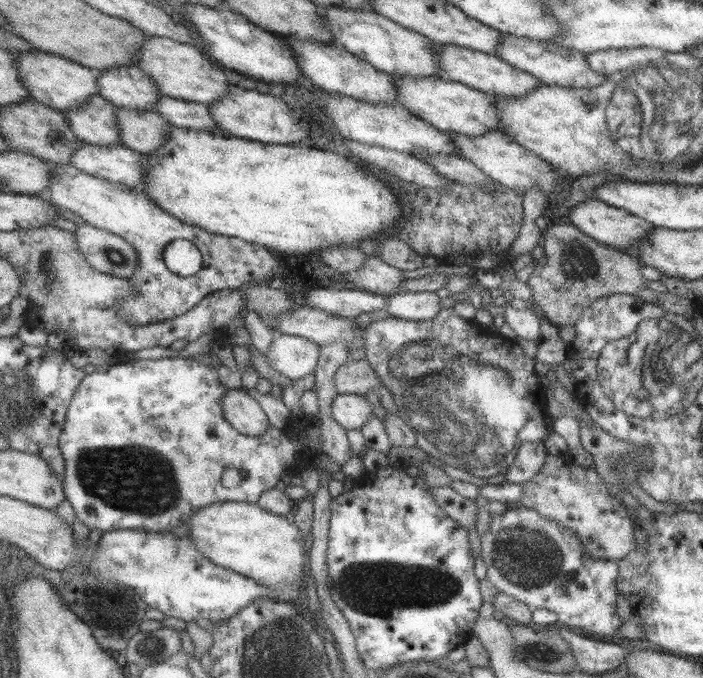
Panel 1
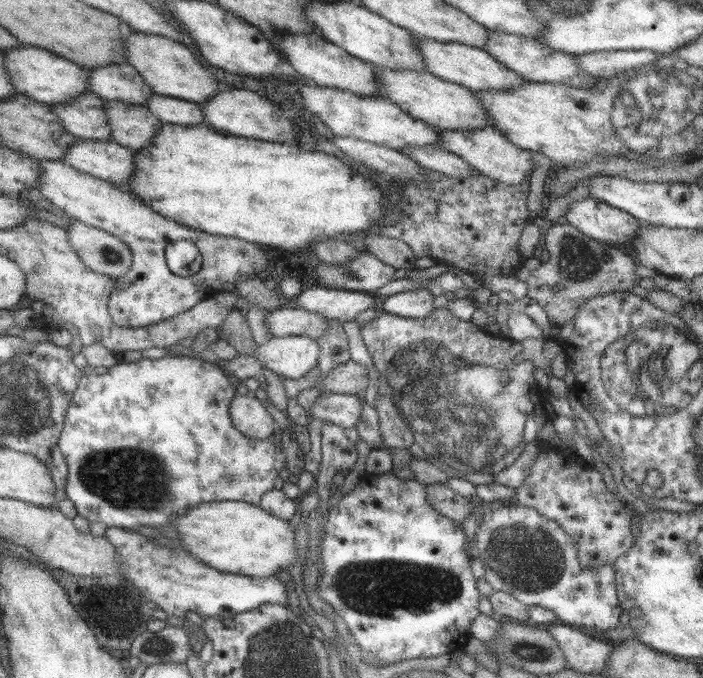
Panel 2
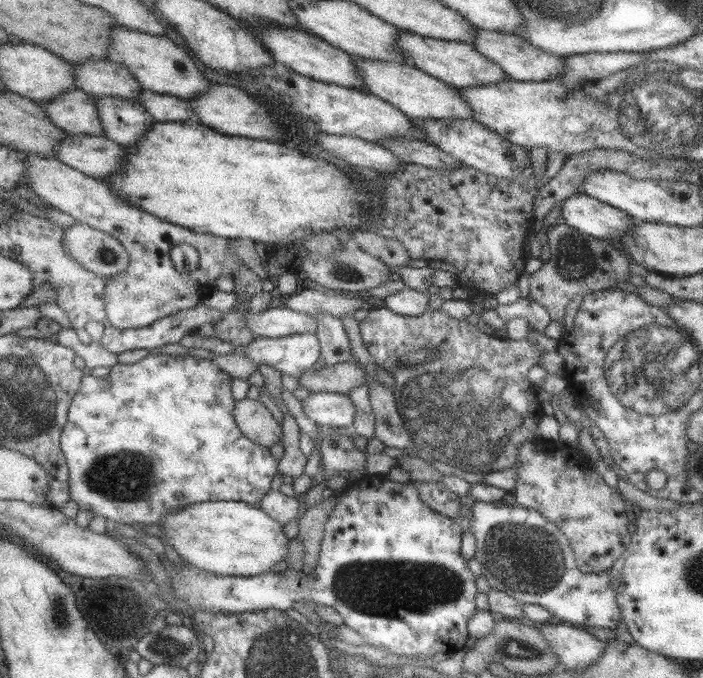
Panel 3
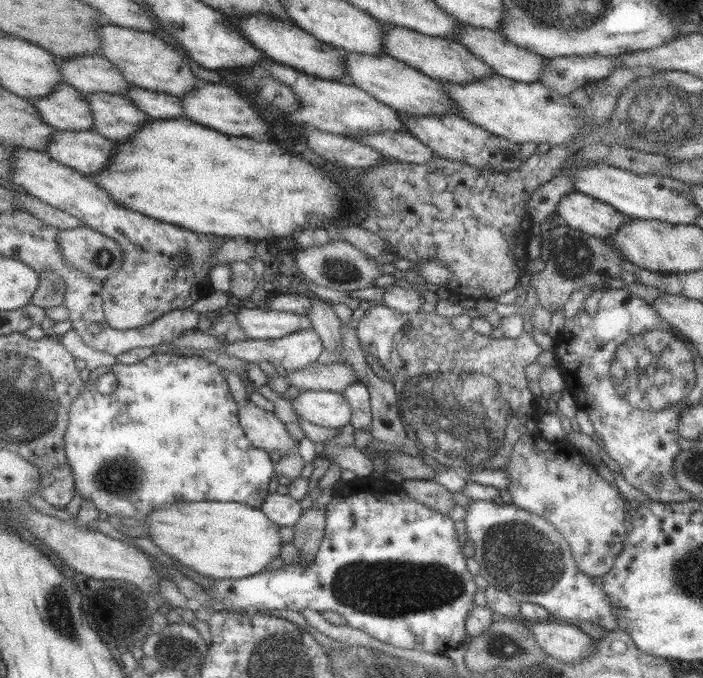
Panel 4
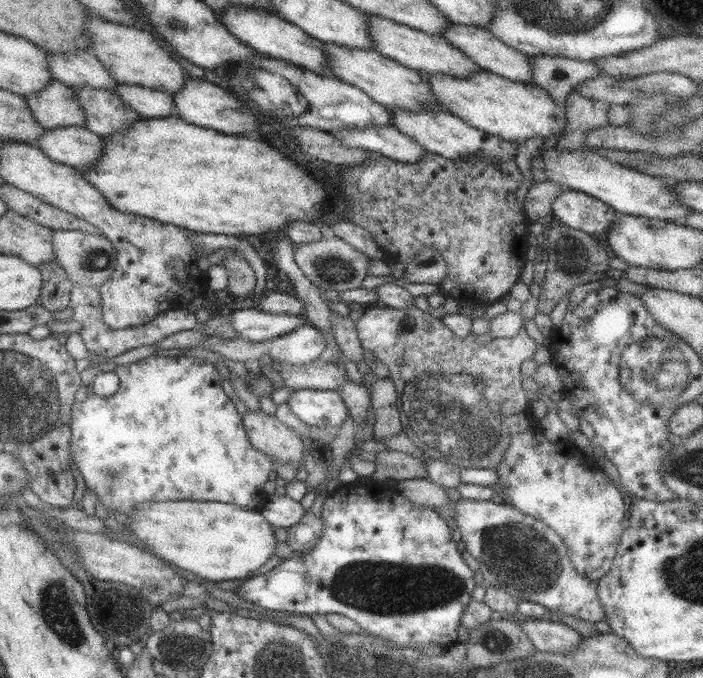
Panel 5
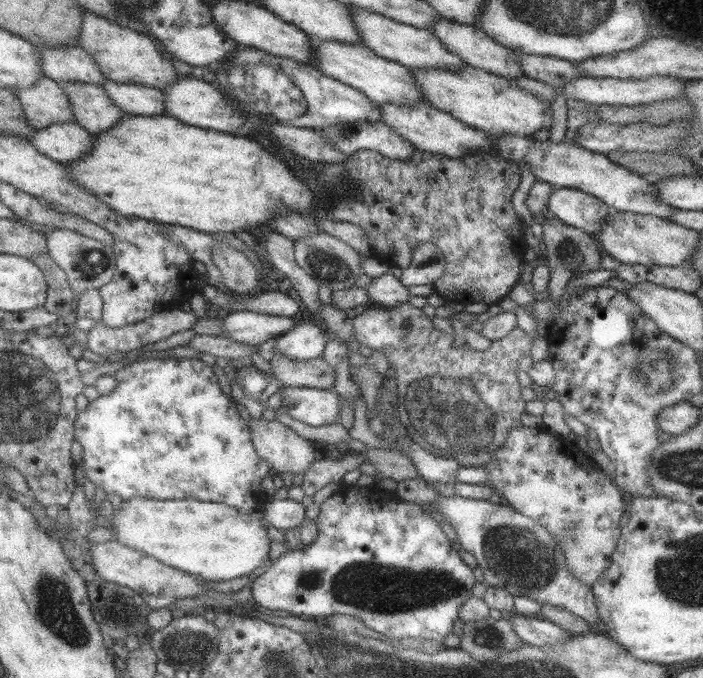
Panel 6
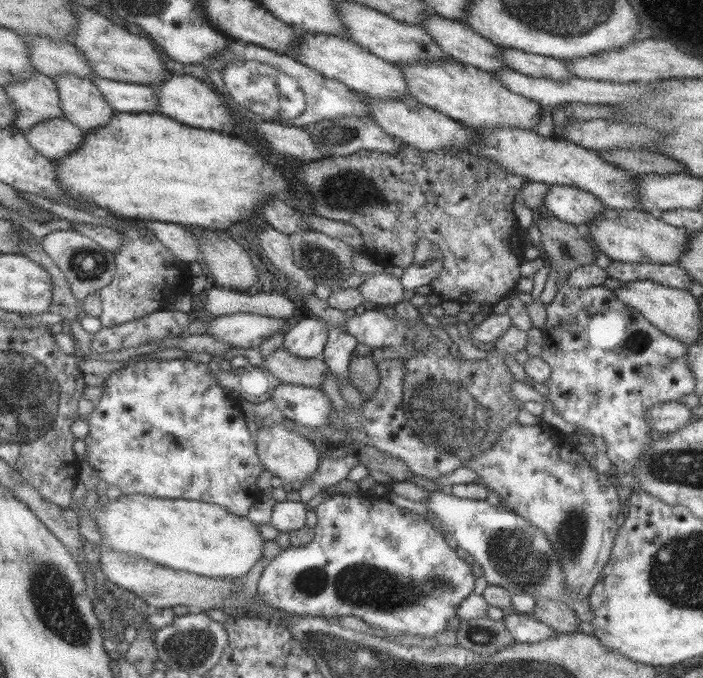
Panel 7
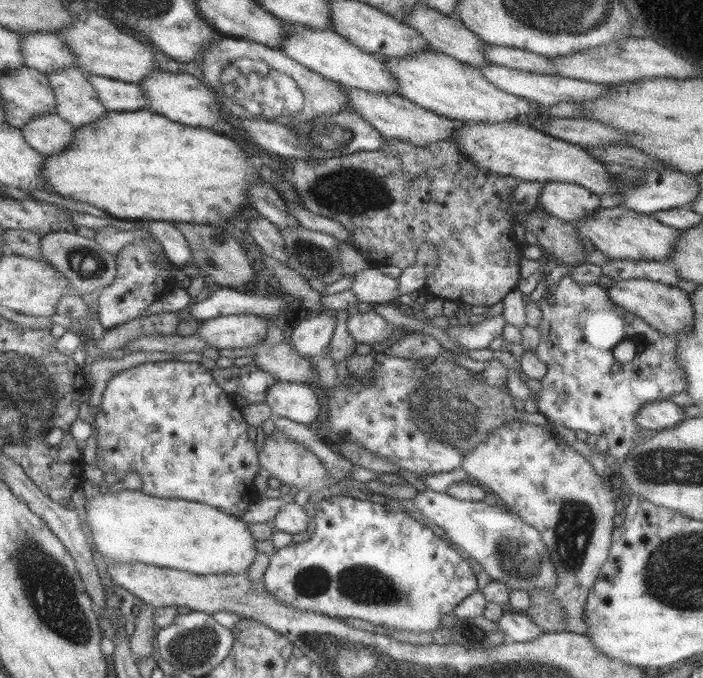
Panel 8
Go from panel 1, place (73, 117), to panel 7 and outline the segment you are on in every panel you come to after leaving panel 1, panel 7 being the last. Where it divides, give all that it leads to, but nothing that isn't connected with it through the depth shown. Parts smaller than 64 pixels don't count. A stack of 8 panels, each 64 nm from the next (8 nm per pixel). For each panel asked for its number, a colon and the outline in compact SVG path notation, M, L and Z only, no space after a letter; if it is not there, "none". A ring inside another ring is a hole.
2: M81 92L69 102L51 104L51 112L71 136L83 140L111 140L105 102L93 92Z
3: M69 88L55 96L53 100L39 102L45 110L45 116L49 122L57 128L61 128L67 134L97 134L103 136L103 128L97 116L95 100L91 94Z
4: M59 82L53 92L49 92L47 96L41 96L41 98L31 98L35 110L37 110L37 116L53 130L91 130L93 128L93 120L91 120L91 108L89 104L85 102L85 94L75 90L73 86L69 84L63 84Z
5: M49 80L45 88L33 94L23 94L33 120L49 130L61 126L83 126L83 112L77 104L75 90L59 80Z
6: M41 76L31 88L11 88L11 92L21 102L25 120L33 130L55 122L73 122L73 112L61 84L47 76Z
7: M33 70L31 76L25 76L23 80L13 80L11 84L5 84L1 88L9 102L13 102L13 126L21 132L31 128L33 124L39 124L41 120L63 118L57 86L49 76L41 72Z

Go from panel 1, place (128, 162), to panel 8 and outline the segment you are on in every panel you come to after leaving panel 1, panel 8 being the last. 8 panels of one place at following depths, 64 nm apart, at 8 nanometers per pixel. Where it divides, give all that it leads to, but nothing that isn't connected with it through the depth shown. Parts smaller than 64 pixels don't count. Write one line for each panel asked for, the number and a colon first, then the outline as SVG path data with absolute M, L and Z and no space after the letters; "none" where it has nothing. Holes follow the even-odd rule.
2: M77 138L75 144L69 144L69 148L65 148L63 162L73 166L79 172L85 172L87 176L95 176L95 178L105 180L113 186L123 186L133 176L135 152L113 142L113 140L83 140L83 138Z
3: M67 134L51 156L69 168L75 168L95 180L103 180L105 176L121 170L125 148L97 134Z
4: M57 130L45 144L45 154L85 176L101 172L113 156L113 142L93 130Z
5: M75 124L41 132L35 146L57 164L67 164L79 172L101 156L103 138Z
6: M55 122L45 128L35 128L29 142L43 156L67 164L89 152L93 136L75 122Z
7: M51 118L41 120L39 124L33 124L31 128L23 130L25 140L49 160L59 160L69 156L73 150L81 146L83 130L73 126L69 120L63 118Z
8: M39 114L21 126L25 142L35 148L35 152L49 156L65 150L73 140L75 128L65 122L59 114Z

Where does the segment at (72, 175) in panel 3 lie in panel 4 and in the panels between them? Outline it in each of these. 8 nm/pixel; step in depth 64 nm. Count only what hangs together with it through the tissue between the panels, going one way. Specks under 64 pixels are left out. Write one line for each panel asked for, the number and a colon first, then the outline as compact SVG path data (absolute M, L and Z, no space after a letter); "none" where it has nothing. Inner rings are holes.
4: M23 146L9 150L9 180L21 186L21 192L25 190L25 194L31 194L57 210L79 218L85 228L97 230L121 248L119 270L111 274L103 282L103 290L99 290L103 300L103 318L111 328L135 330L147 326L167 312L189 310L189 306L213 292L209 284L209 272L213 266L207 264L207 260L211 254L215 254L217 246L213 246L207 236L199 236L191 230L163 224L139 212L121 208L89 176L51 160L51 156L43 150L39 152Z

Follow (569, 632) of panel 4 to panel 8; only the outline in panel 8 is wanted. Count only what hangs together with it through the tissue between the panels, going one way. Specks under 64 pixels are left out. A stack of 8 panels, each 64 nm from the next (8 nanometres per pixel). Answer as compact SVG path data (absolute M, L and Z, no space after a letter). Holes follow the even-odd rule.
M509 608L503 610L501 618L495 624L497 624L497 630L511 642L527 642L543 634L539 626L529 620L529 616L525 616L523 612L509 610Z

